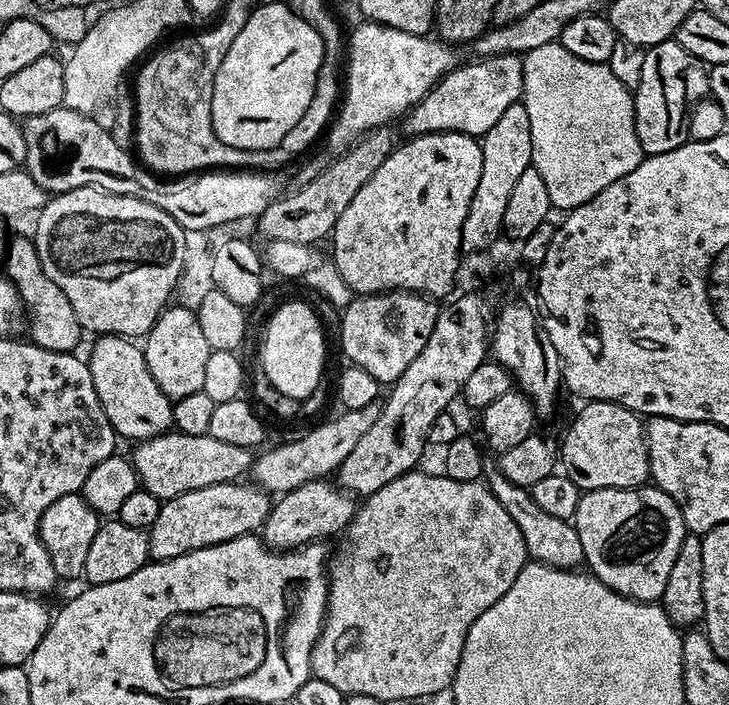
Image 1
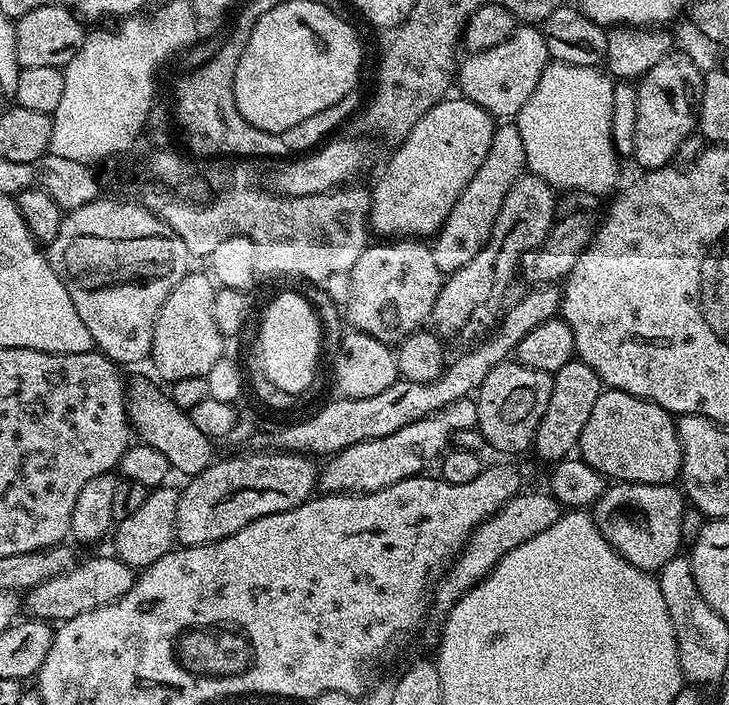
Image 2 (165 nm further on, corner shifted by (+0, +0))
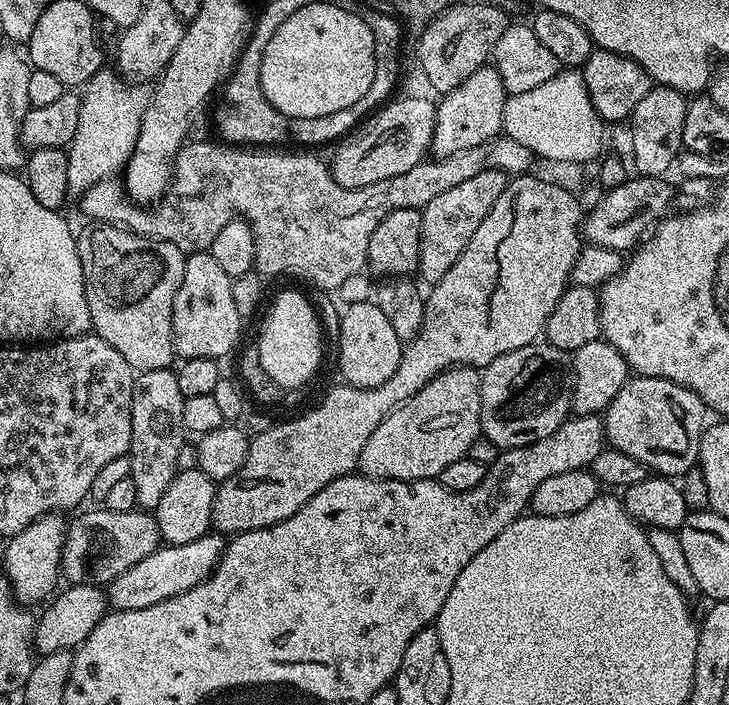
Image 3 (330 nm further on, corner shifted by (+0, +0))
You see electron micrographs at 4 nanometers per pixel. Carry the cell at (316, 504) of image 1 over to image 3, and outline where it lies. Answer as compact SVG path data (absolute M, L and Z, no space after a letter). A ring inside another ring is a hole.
M471 366L439 372L405 404L399 404L362 446L359 471L375 480L436 480L450 462L468 455L480 431L481 373Z

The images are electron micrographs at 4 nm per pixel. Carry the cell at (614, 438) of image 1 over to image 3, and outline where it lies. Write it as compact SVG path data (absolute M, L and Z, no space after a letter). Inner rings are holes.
M633 375L602 413L604 438L622 454L630 454L634 462L642 462L649 473L679 478L686 470L697 467L700 439L706 427L704 415L704 403L694 390L666 378Z

